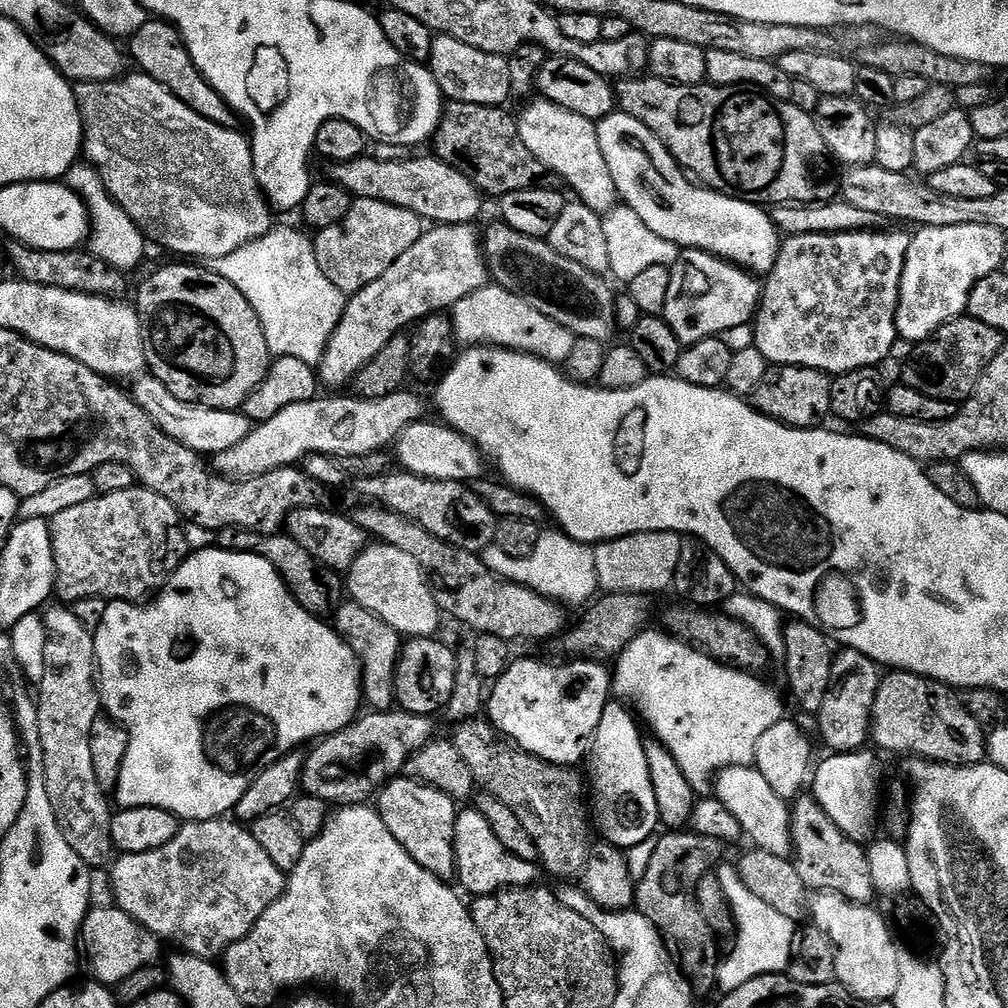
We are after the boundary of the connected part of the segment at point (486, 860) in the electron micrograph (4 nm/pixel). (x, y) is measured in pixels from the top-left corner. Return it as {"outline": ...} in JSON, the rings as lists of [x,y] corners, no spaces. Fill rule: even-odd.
{"outline":[[[474,806],[457,811],[454,826],[454,854],[456,855],[455,879],[460,880],[459,887],[472,895],[472,898],[493,896],[495,892],[503,892],[509,888],[531,888],[542,876],[539,863],[518,858],[518,854],[510,854],[502,842],[490,830],[490,822],[482,818],[482,814]]]}

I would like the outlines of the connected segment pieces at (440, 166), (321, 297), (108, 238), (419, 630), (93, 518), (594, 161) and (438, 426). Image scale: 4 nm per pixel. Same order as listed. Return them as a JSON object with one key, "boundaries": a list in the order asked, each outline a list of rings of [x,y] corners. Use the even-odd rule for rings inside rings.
{"boundaries":[[[[365,154],[350,162],[328,164],[326,176],[345,188],[355,199],[390,202],[390,206],[402,206],[402,210],[418,214],[421,220],[432,226],[475,225],[486,203],[484,193],[478,190],[478,186],[474,186],[474,182],[470,182],[470,178],[466,178],[466,174],[458,174],[458,170],[446,166],[446,162],[436,159],[435,155],[427,155],[382,162],[371,154]]],[[[273,226],[265,236],[234,250],[234,254],[226,254],[226,258],[211,261],[210,267],[213,272],[226,278],[226,282],[242,290],[250,306],[254,306],[254,314],[258,314],[260,325],[266,334],[269,353],[273,357],[302,358],[302,362],[319,365],[344,313],[346,293],[338,290],[338,286],[334,286],[334,282],[330,282],[330,278],[326,278],[326,274],[322,274],[322,270],[316,265],[313,241],[309,237],[304,237],[292,228]]],[[[77,162],[67,172],[64,183],[72,192],[78,193],[87,206],[90,225],[88,250],[108,265],[114,265],[120,272],[131,274],[141,264],[148,247],[143,232],[130,216],[117,206],[109,191],[106,190],[101,176],[91,164]]],[[[369,543],[346,573],[346,592],[355,603],[382,618],[382,622],[394,626],[401,637],[435,637],[439,633],[436,631],[440,628],[442,613],[438,602],[434,602],[434,594],[414,558],[402,554],[398,546]]],[[[143,486],[118,490],[118,494],[97,494],[90,498],[90,502],[82,502],[82,506],[58,514],[50,522],[50,527],[56,567],[55,595],[61,596],[64,599],[61,601],[68,606],[82,599],[143,601],[147,592],[163,589],[169,576],[178,571],[182,561],[190,555],[180,511],[166,502],[162,494],[154,494],[154,490]]],[[[543,98],[533,99],[528,106],[518,116],[520,137],[522,142],[526,142],[526,150],[530,150],[538,162],[546,165],[553,177],[560,179],[561,176],[572,187],[576,195],[573,197],[579,203],[601,214],[611,212],[617,207],[618,197],[614,178],[610,178],[610,166],[606,166],[606,158],[602,158],[602,146],[598,146],[596,124],[582,118],[582,114],[570,114],[570,110],[562,110],[562,106],[551,104]]],[[[424,423],[409,424],[407,430],[400,433],[395,441],[394,456],[403,471],[412,472],[416,476],[425,476],[427,480],[459,480],[461,482],[479,480],[485,475],[486,461],[480,455],[480,450],[476,445],[471,444],[466,437],[443,423]]]]}

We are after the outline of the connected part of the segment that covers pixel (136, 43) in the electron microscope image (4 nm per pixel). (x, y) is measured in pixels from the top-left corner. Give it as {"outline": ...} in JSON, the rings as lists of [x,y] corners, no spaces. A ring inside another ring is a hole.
{"outline":[[[149,18],[142,26],[142,30],[138,30],[127,41],[126,52],[131,63],[133,60],[140,67],[137,69],[143,75],[154,78],[154,82],[166,86],[166,90],[170,90],[170,94],[174,94],[174,98],[178,98],[178,102],[186,102],[186,106],[190,106],[190,110],[194,110],[194,114],[202,114],[202,118],[223,128],[237,127],[237,113],[233,112],[230,105],[222,99],[218,90],[214,90],[214,86],[210,86],[210,82],[206,82],[206,78],[198,70],[198,66],[194,66],[194,58],[190,58],[184,40],[180,37],[180,32],[167,20]]]}

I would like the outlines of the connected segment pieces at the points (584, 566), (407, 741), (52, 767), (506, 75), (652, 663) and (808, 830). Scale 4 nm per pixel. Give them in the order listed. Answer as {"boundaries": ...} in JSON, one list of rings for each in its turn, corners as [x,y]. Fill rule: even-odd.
{"boundaries":[[[[545,531],[540,535],[538,546],[534,546],[531,554],[520,560],[510,558],[510,554],[502,554],[500,548],[495,546],[487,549],[482,559],[497,576],[503,576],[506,580],[514,581],[515,584],[524,584],[530,590],[548,596],[551,600],[558,600],[565,606],[584,603],[587,605],[598,592],[592,548],[570,538],[564,532],[551,531]]],[[[403,710],[369,711],[367,715],[361,715],[333,736],[323,737],[311,749],[313,752],[305,755],[300,779],[303,795],[324,800],[330,806],[367,805],[384,785],[403,773],[408,759],[437,735],[437,721],[431,716]]],[[[49,607],[42,616],[48,641],[45,646],[45,673],[38,685],[40,696],[38,692],[36,700],[46,790],[50,793],[58,826],[62,826],[66,842],[74,846],[74,854],[78,854],[89,869],[107,869],[114,860],[110,838],[114,808],[109,793],[104,792],[102,786],[98,786],[98,778],[94,778],[94,761],[90,759],[90,730],[102,716],[96,638],[94,632],[75,617],[71,607],[59,607]]],[[[433,35],[430,58],[426,62],[434,82],[438,82],[441,96],[451,102],[466,102],[474,106],[499,108],[513,99],[510,90],[510,66],[507,56],[486,54],[475,46],[466,46],[453,36]]],[[[663,630],[652,631],[641,632],[615,657],[616,672],[614,668],[611,673],[612,690],[621,701],[633,700],[640,704],[639,719],[645,725],[648,723],[652,727],[651,735],[662,741],[666,750],[670,750],[674,762],[682,766],[682,774],[686,774],[692,789],[698,794],[704,794],[707,788],[709,791],[713,787],[714,777],[722,769],[742,768],[753,763],[758,738],[762,738],[770,726],[785,719],[784,704],[770,685],[760,681],[759,675],[719,664],[714,658],[702,654],[696,648],[689,648]]],[[[811,794],[801,795],[791,805],[790,811],[792,813],[794,863],[798,870],[798,878],[802,878],[802,882],[809,890],[815,890],[817,893],[836,892],[838,895],[851,900],[853,904],[871,905],[873,903],[872,899],[877,899],[878,893],[874,878],[870,874],[867,851],[861,845],[854,843],[846,834],[842,834],[842,830],[838,830],[838,826],[834,826],[830,814],[826,814],[822,810],[822,806],[815,796]]]]}

